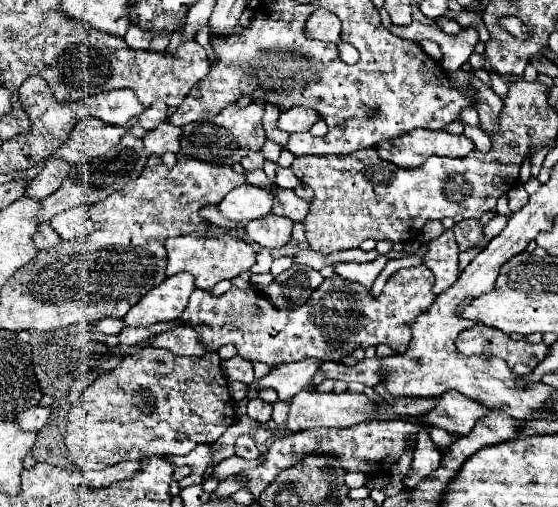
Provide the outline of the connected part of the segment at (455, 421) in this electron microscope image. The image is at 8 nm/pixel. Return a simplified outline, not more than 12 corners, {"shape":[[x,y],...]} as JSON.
{"shape":[[452,389],[420,419],[448,433],[470,433],[484,405]]}

